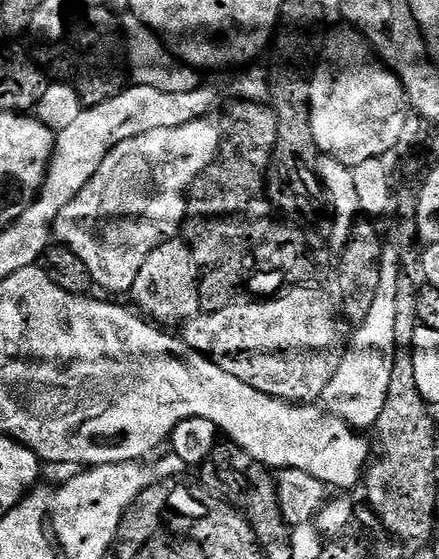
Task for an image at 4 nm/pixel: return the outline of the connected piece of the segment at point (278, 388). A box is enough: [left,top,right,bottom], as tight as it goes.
[182,285,346,404]

